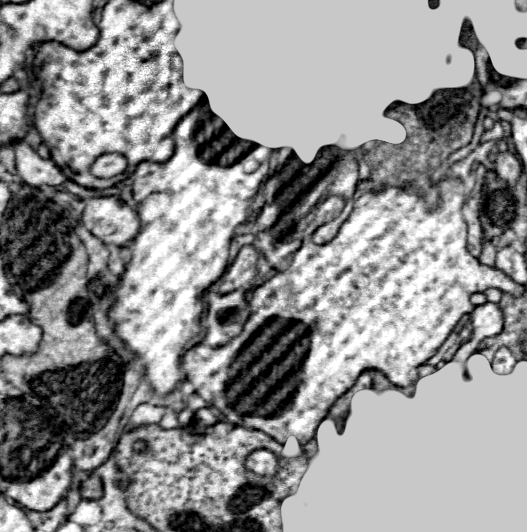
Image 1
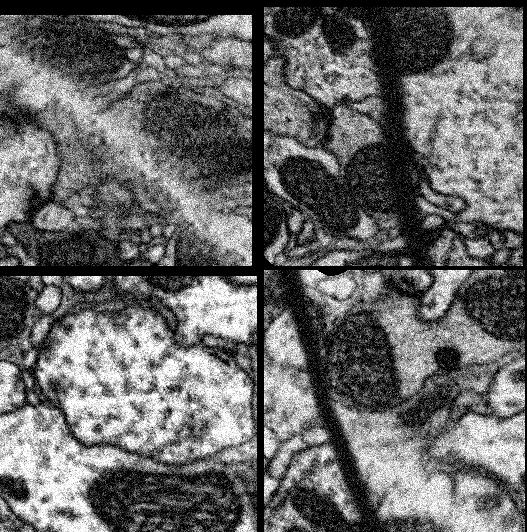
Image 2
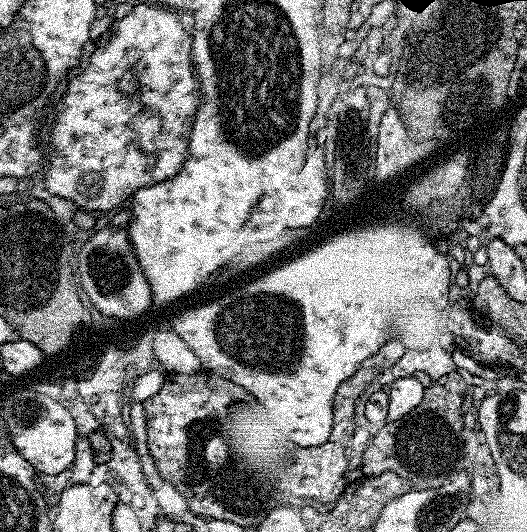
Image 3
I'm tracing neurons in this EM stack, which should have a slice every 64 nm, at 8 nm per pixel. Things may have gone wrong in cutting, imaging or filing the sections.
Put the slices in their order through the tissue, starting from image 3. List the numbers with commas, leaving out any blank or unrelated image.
3, 2, 1

